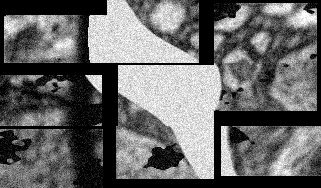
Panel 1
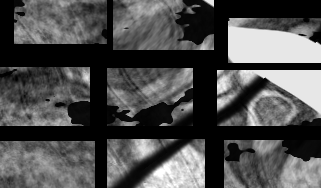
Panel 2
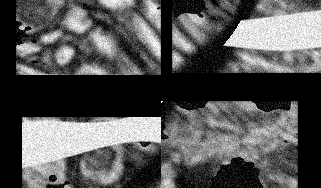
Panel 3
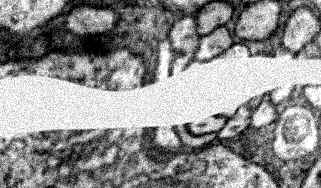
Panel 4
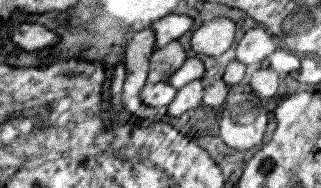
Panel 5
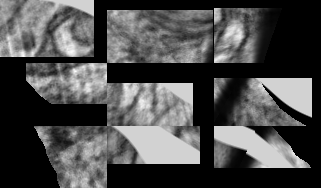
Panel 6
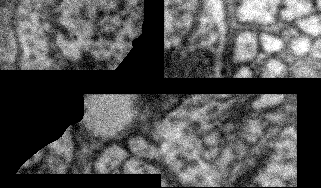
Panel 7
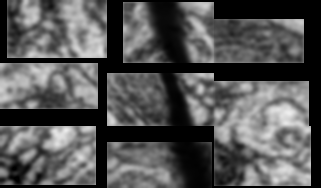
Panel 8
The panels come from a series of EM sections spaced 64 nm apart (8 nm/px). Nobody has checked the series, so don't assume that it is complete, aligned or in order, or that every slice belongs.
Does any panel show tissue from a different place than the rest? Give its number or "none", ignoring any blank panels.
8

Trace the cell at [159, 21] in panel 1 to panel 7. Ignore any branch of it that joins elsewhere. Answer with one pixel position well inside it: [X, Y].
[264, 8]

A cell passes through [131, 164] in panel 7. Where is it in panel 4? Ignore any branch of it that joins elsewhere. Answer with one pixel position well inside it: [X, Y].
[212, 45]

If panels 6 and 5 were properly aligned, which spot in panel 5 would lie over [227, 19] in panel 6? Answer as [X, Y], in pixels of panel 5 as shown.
[196, 26]

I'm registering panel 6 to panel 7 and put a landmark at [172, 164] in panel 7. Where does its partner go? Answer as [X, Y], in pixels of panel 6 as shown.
[193, 26]

